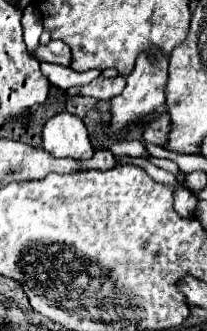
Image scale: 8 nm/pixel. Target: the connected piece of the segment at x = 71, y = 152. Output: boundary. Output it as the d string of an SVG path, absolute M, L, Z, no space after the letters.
M68 112L56 114L46 122L42 130L42 140L44 150L56 158L88 160L94 154L84 122Z

